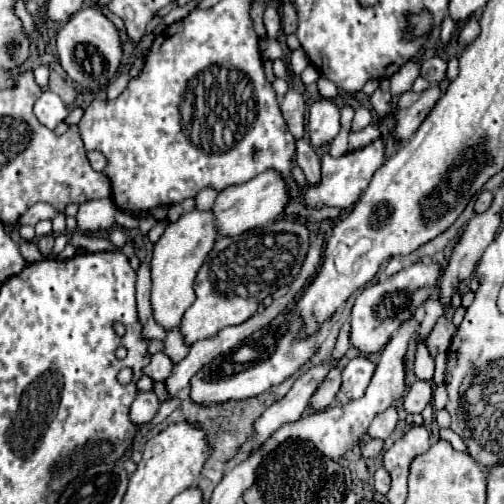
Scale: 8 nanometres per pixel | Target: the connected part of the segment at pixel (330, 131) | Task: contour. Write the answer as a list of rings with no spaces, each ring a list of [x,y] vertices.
[[[317,99],[309,107],[307,133],[313,147],[323,147],[333,141],[341,131],[339,107],[333,99]]]

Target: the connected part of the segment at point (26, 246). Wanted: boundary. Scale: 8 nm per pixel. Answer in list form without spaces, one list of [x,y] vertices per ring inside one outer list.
[[[21,241],[21,243],[19,243],[19,251],[21,251],[21,255],[23,255],[23,259],[25,259],[27,263],[35,263],[35,261],[41,261],[41,259],[43,259],[43,255],[39,253],[39,249],[37,249],[35,243]]]

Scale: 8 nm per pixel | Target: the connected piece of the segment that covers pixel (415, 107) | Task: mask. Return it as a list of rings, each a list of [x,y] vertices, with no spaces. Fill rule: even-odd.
[[[437,85],[415,93],[415,91],[405,91],[395,107],[395,117],[397,117],[397,127],[395,127],[395,137],[399,141],[407,141],[419,125],[425,121],[427,113],[435,107],[437,99],[441,97],[441,91]]]

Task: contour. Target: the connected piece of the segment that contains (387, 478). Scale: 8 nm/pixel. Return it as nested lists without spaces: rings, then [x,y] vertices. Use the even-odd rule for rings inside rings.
[[[379,467],[379,469],[375,471],[375,491],[387,495],[389,487],[391,487],[391,475],[389,475],[383,467]]]

